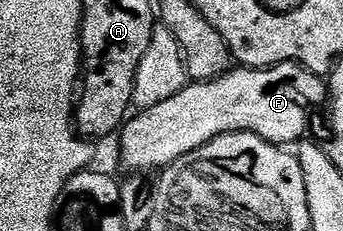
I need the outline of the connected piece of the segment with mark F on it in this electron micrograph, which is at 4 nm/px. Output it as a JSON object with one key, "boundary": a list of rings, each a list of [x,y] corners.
{"boundary":[[[284,61],[281,65],[271,65],[267,69],[233,67],[214,81],[186,84],[185,89],[179,91],[179,95],[171,95],[167,103],[159,103],[159,107],[142,109],[136,115],[130,116],[119,133],[121,161],[129,168],[129,171],[149,171],[145,169],[164,171],[183,155],[228,133],[253,133],[275,146],[289,147],[289,144],[292,146],[306,136],[305,128],[309,125],[309,109],[315,108],[316,105],[324,106],[326,101],[326,82],[300,63]]]}

